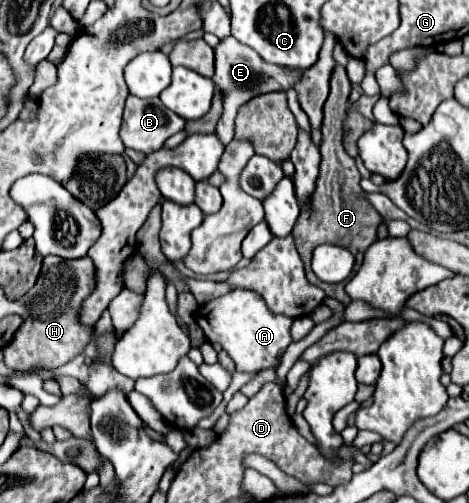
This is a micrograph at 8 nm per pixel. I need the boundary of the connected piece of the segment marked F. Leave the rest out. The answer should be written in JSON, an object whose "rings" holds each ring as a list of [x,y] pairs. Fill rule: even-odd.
{"rings":[[[335,67],[333,75],[331,75],[331,93],[325,101],[323,107],[323,127],[321,127],[321,145],[319,145],[321,159],[319,179],[317,179],[317,191],[311,199],[311,203],[307,207],[301,209],[299,221],[293,229],[293,237],[295,237],[295,245],[297,251],[305,263],[305,273],[309,283],[317,285],[319,289],[325,291],[327,297],[339,299],[341,303],[349,303],[351,299],[345,293],[345,283],[323,283],[315,277],[313,269],[311,269],[311,257],[313,257],[313,249],[317,245],[339,245],[345,247],[347,251],[353,253],[355,257],[355,271],[361,267],[363,263],[363,253],[367,251],[367,247],[371,243],[377,241],[377,227],[381,225],[383,217],[375,211],[375,207],[365,199],[365,191],[361,189],[359,181],[359,171],[355,167],[355,161],[345,153],[343,143],[341,143],[341,135],[343,135],[343,121],[347,115],[347,97],[351,91],[351,83],[347,79],[347,73],[343,67]]]}

